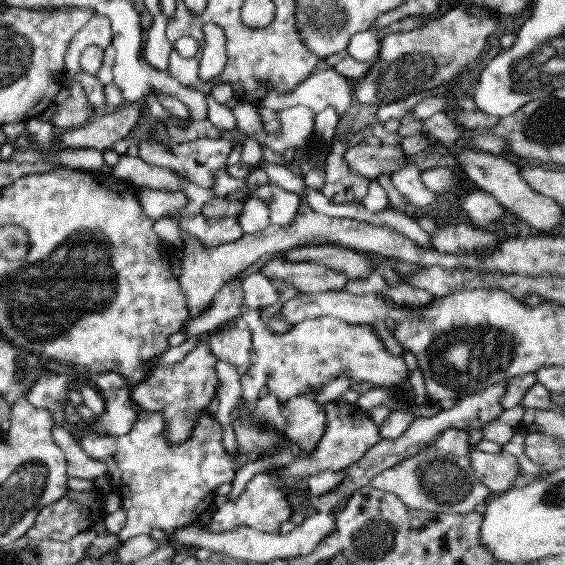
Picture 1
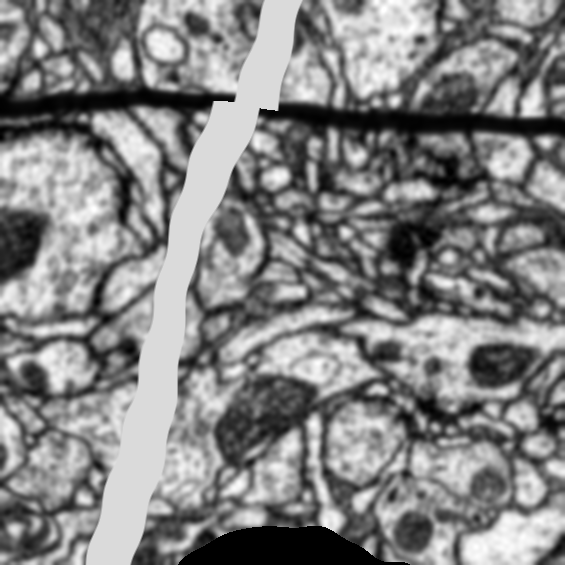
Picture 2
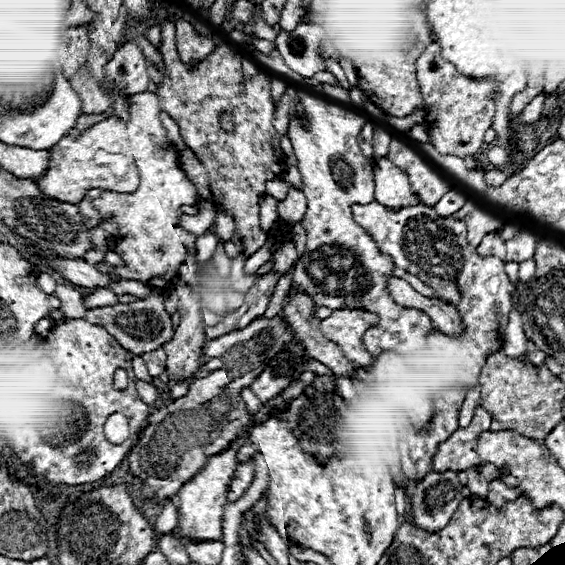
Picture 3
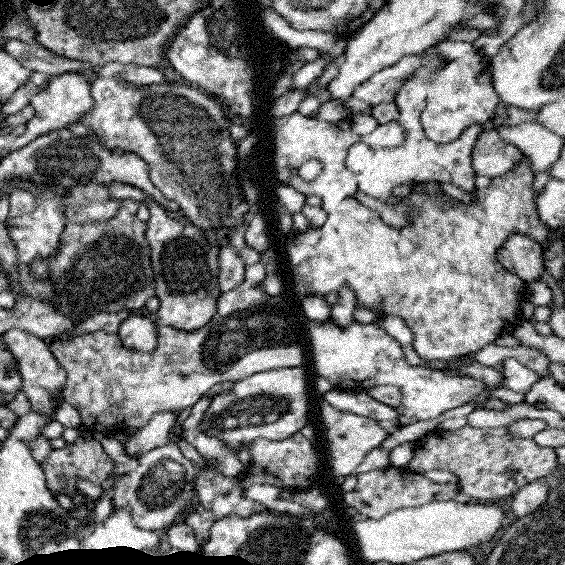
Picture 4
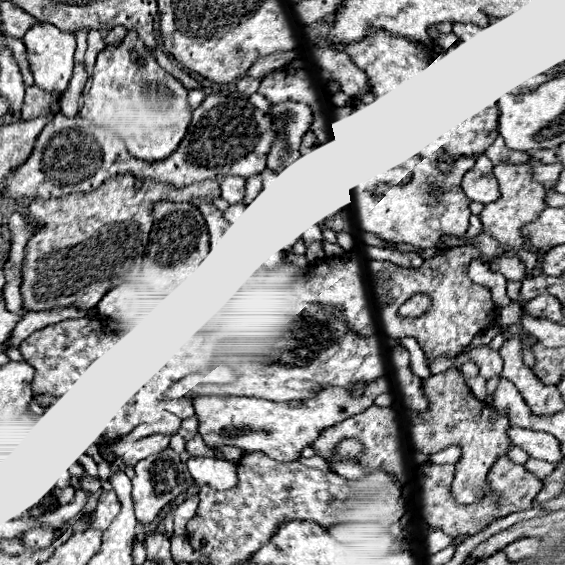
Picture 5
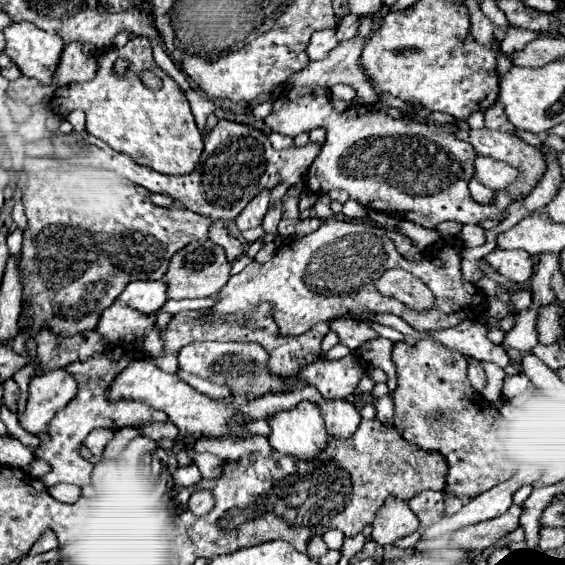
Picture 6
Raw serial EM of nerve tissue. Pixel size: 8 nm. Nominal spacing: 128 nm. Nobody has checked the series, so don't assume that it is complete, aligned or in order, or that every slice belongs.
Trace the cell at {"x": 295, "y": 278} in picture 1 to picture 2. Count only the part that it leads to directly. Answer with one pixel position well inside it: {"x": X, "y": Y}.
{"x": 280, "y": 272}

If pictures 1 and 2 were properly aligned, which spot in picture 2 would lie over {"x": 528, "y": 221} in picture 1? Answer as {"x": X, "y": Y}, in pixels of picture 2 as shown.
{"x": 555, "y": 238}

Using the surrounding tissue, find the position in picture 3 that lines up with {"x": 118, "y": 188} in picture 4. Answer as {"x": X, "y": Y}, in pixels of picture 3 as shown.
{"x": 259, "y": 471}

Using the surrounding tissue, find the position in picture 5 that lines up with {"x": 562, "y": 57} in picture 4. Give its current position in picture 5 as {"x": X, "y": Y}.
{"x": 562, "y": 109}

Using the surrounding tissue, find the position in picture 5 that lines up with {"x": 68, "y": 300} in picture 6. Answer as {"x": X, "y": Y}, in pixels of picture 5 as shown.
{"x": 54, "y": 300}

